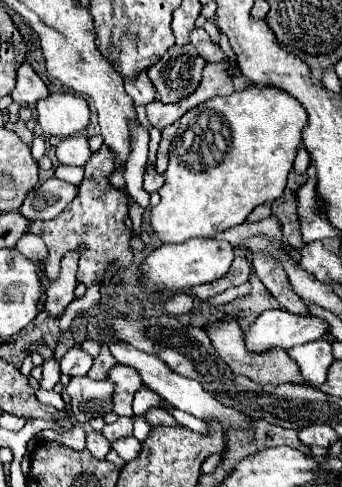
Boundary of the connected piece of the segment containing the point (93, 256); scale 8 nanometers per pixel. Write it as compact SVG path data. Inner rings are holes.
M102 144L102 148L92 154L90 162L84 168L86 168L86 174L78 188L78 196L56 218L32 220L28 226L28 232L40 236L48 246L48 260L46 260L46 278L48 280L56 280L56 276L60 272L62 256L70 250L78 250L78 244L84 244L86 252L82 252L82 258L80 258L78 278L80 278L80 282L84 282L90 288L94 282L100 284L108 266L124 268L132 262L134 254L128 244L128 238L132 236L132 232L126 228L124 220L126 220L128 208L134 200L128 192L118 190L110 184L110 176L118 168L116 168L116 156L112 156L112 150L106 144Z

